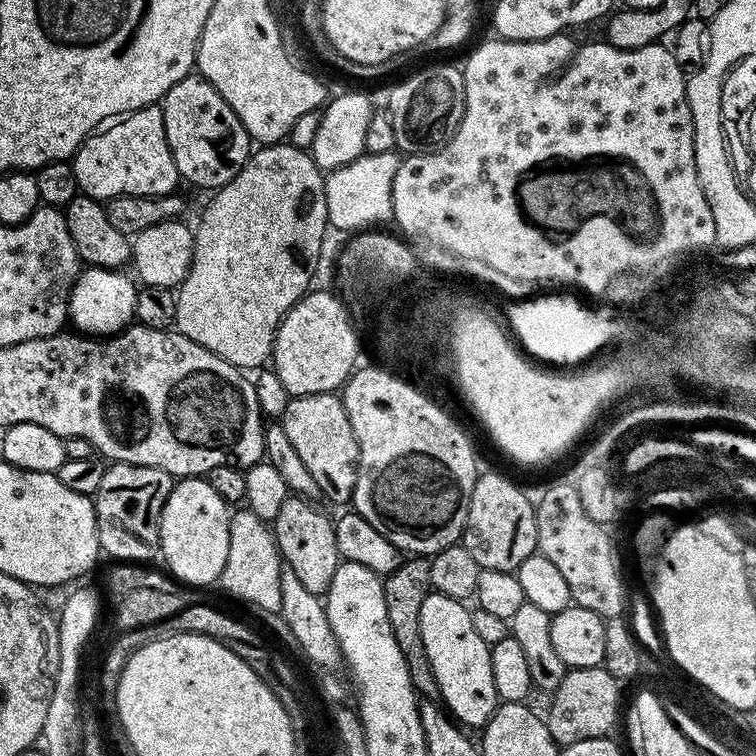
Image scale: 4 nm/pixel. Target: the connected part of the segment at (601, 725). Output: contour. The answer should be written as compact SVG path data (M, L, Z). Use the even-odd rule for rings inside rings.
M602 666L565 671L562 682L551 693L552 705L546 711L546 723L557 746L611 737L620 716L620 688L618 681Z

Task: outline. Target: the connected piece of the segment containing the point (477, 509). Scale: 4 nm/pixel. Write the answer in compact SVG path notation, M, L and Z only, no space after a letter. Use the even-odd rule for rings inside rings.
M488 472L485 476L484 473L477 475L462 537L462 543L466 546L466 550L470 550L474 562L478 562L478 566L486 570L515 572L518 566L522 566L522 562L526 562L526 558L537 555L537 542L536 505L531 499L528 501L527 494L514 481L507 480L496 472Z

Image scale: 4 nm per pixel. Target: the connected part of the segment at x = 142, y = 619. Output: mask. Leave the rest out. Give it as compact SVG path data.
M116 562L104 576L102 596L110 607L116 611L117 629L127 630L145 628L150 624L158 624L180 612L194 602L194 592L179 580L163 571L155 572L152 566L140 562Z

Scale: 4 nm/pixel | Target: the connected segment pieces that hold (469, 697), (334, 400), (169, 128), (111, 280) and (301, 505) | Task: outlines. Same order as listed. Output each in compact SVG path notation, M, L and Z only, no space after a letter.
M430 591L421 606L420 634L422 645L426 650L426 657L429 659L430 668L440 691L439 699L442 701L443 707L465 729L483 729L488 719L496 713L498 697L494 690L494 670L490 670L490 645L482 642L482 637L474 631L471 611L459 600L446 598L442 594Z
M331 392L289 399L282 423L291 445L306 464L306 470L314 474L317 493L332 504L347 505L356 485L358 442L350 430L343 399Z
M199 74L182 78L165 94L162 107L166 142L180 171L181 181L215 190L230 182L246 166L254 151L254 141L242 126L238 114L218 94L218 90Z
M91 266L81 271L68 299L68 318L77 333L93 338L107 338L123 332L133 323L138 284L131 275L128 277L124 274L120 270Z
M295 494L289 495L278 510L278 518L271 521L270 528L275 535L280 559L290 571L291 579L297 580L310 592L323 597L330 582L334 582L334 570L342 562L338 546L335 544L335 523L320 508L312 505L313 501Z

